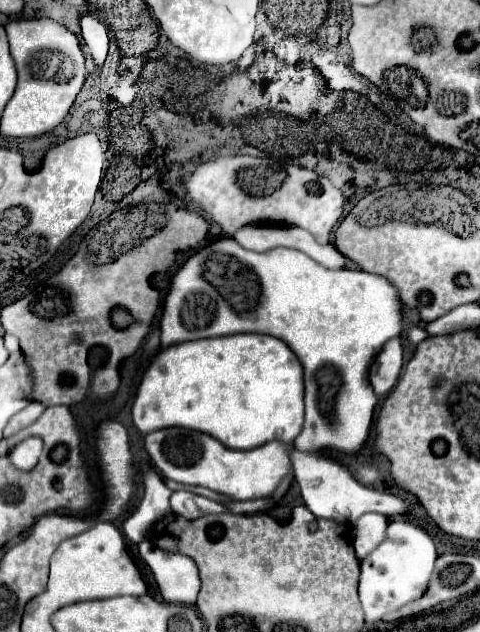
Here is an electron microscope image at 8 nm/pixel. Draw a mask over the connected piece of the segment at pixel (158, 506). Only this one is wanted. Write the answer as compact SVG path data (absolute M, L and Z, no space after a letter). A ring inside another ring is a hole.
M154 469L144 471L144 499L138 509L122 525L124 535L132 543L140 543L146 537L146 531L162 517L170 515L170 495L172 491L164 485L162 477Z

